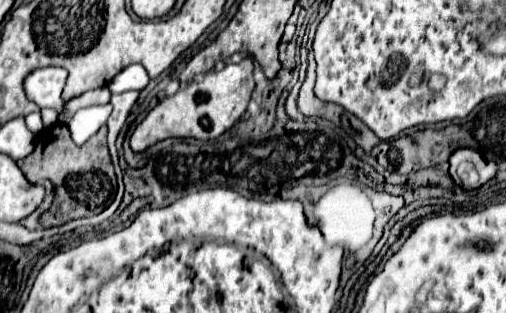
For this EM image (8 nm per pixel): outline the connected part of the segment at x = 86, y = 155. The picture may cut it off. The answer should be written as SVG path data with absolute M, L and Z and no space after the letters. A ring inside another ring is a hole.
M53 125L39 135L35 151L25 159L17 161L19 169L31 183L49 179L55 185L55 203L39 219L43 227L59 227L77 217L91 217L107 209L117 195L117 177L113 173L111 155L107 149L107 129L103 127L85 145L77 147L65 125ZM75 177L75 179L71 179Z

